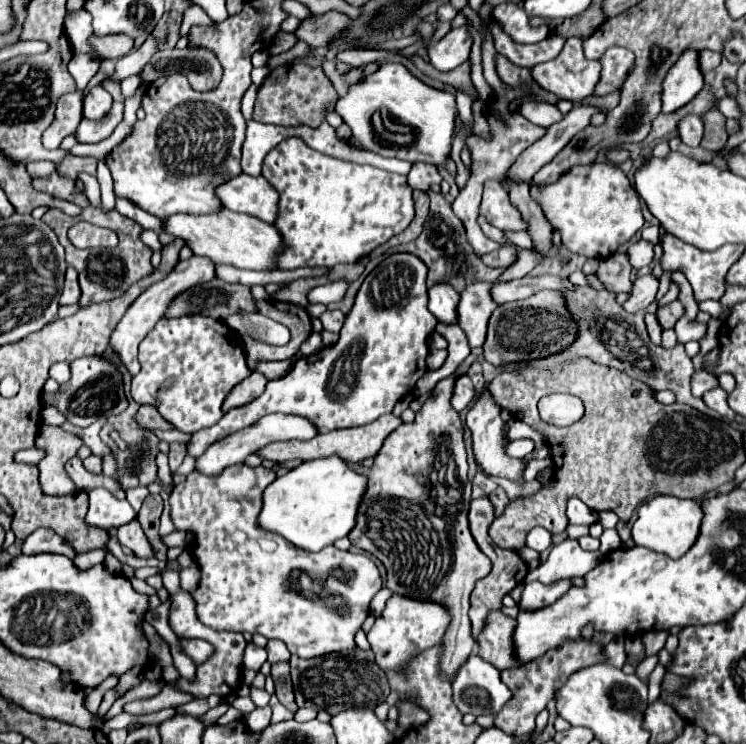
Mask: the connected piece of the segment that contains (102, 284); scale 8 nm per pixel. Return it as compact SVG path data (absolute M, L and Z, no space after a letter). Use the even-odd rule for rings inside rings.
M91 202L83 208L83 214L79 214L77 218L67 216L63 210L57 208L49 208L43 216L43 222L47 226L53 228L53 232L57 234L61 246L67 252L67 264L73 266L79 272L79 286L81 286L81 298L79 298L79 306L89 306L95 302L103 302L103 300L113 300L117 296L121 296L131 284L135 284L137 280L149 276L155 268L151 266L151 248L145 246L141 242L141 232L143 226L139 226L135 220L129 220L125 216L121 216L117 212L117 208L103 212L101 206L93 206ZM79 220L87 220L93 222L97 226L107 226L111 230L117 232L119 236L119 246L117 248L89 248L89 250L79 250L75 248L69 238L67 238L67 224L75 224Z

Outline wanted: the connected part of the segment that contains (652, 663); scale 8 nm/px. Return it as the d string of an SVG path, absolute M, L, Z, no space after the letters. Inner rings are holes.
M649 656L649 658L645 658L639 666L637 666L637 672L635 672L635 676L637 678L641 678L643 682L647 682L647 678L649 678L649 674L653 672L653 668L657 666L657 656Z

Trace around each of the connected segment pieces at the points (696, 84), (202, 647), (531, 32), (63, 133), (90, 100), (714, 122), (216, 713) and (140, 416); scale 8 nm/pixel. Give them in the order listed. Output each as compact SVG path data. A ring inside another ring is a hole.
M687 50L671 66L663 82L663 112L671 114L689 104L703 88L703 74L697 62L697 50Z
M179 638L179 644L181 644L183 654L187 654L195 662L195 666L199 666L205 660L209 660L209 656L213 656L213 650L215 650L209 642L195 640L195 638L191 638L191 640Z
M511 2L495 6L493 18L503 24L503 30L505 30L515 42L535 44L535 42L541 42L543 38L547 38L547 28L545 28L545 26L533 28L533 26L529 24L529 18L527 18L525 10L523 10L523 8L517 8L517 6L511 4Z
M81 92L63 94L57 102L53 124L43 134L45 148L59 148L63 138L73 134L81 122Z
M97 84L87 92L87 96L83 100L83 116L91 118L91 120L103 118L109 112L111 102L113 102L111 94L101 84Z
M709 110L707 114L703 114L703 122L705 122L705 138L703 138L701 146L705 150L713 150L713 152L723 150L725 142L727 142L725 116L717 110Z
M221 702L219 706L215 706L215 708L211 708L207 714L203 714L201 718L203 718L203 722L207 724L207 726L213 726L225 712L227 712L227 708L229 708L229 704L227 702Z
M141 406L135 420L151 430L173 430L173 426L169 426L169 422L165 422L165 418L161 418L157 410L153 410L153 406Z

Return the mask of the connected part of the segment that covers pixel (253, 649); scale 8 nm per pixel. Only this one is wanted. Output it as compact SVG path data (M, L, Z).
M249 644L249 646L245 648L245 654L243 654L243 666L245 666L245 668L251 668L251 670L259 672L259 668L261 668L261 664L263 664L265 660L267 660L265 648L259 648L259 646L255 646L255 644Z

